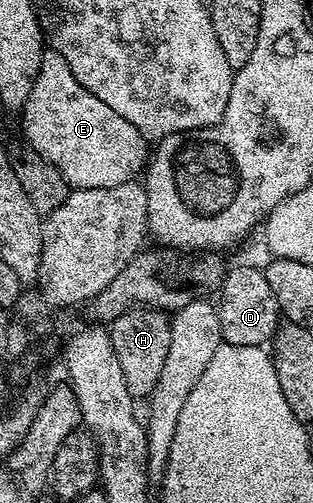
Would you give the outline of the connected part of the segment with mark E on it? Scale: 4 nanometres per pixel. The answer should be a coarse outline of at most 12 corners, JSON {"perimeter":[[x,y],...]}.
{"perimeter":[[51,49],[19,112],[73,189],[134,182],[150,144]]}

